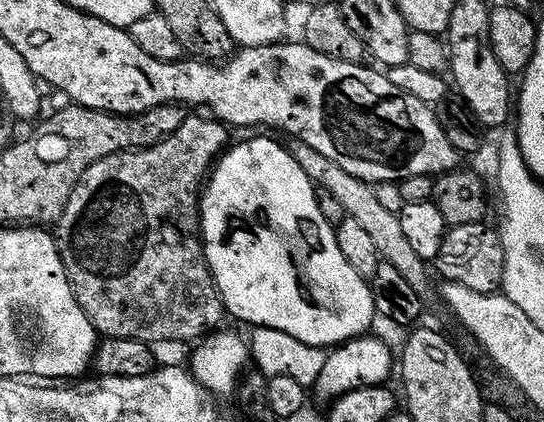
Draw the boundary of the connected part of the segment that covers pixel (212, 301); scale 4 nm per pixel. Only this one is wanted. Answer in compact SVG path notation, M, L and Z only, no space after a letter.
M202 113L192 114L195 114L192 118L191 115L184 117L181 128L177 128L177 132L165 136L160 142L154 142L152 146L146 146L140 150L122 150L89 164L89 168L85 168L85 172L75 181L73 192L65 204L65 212L61 212L59 221L54 223L53 234L57 239L59 255L63 261L71 290L75 293L77 304L81 304L85 316L94 324L96 331L103 338L132 338L148 344L191 341L194 343L212 333L222 323L219 321L225 318L223 301L203 255L203 239L199 232L199 195L205 185L205 179L211 173L212 166L215 165L219 155L228 149L227 133L229 130L214 116L202 118L199 115Z

